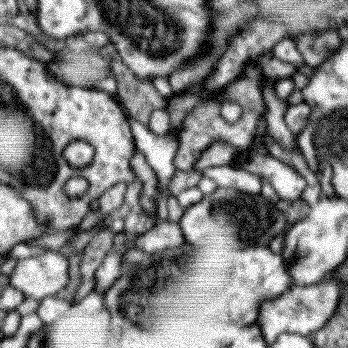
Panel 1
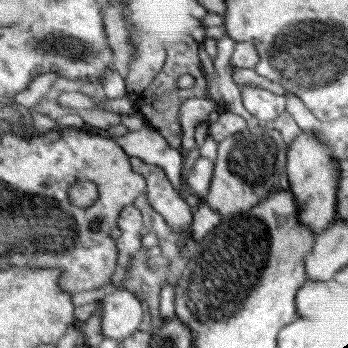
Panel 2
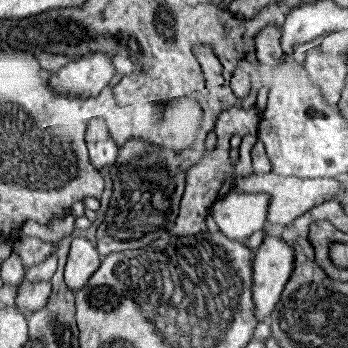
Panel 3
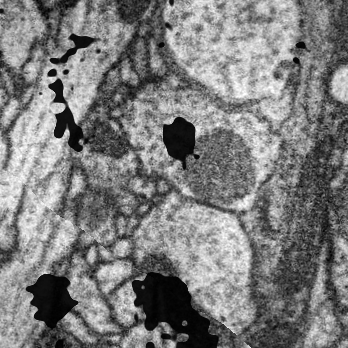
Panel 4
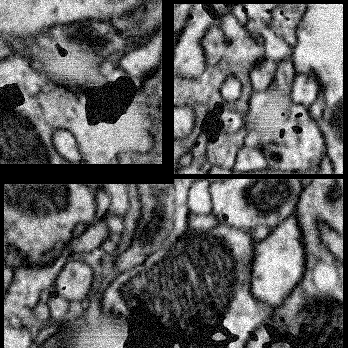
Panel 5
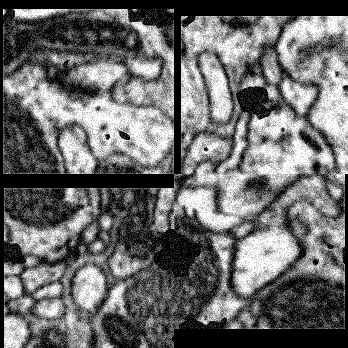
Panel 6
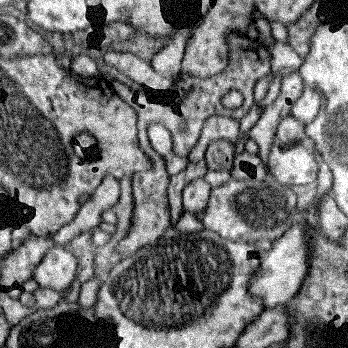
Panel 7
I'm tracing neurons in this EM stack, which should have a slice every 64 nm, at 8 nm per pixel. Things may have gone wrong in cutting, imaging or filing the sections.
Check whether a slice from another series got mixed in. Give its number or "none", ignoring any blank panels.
4

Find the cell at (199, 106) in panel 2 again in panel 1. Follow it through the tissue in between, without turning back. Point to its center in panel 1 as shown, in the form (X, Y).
(218, 155)

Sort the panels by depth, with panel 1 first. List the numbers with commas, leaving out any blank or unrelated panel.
1, 2, 7, 5, 6, 3

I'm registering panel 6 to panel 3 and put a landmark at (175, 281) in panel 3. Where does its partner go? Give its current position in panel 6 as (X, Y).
(172, 306)

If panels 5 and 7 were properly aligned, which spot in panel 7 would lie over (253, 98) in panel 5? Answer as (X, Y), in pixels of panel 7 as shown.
(252, 104)

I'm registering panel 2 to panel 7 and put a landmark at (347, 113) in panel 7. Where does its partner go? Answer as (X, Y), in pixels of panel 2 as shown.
(291, 40)

